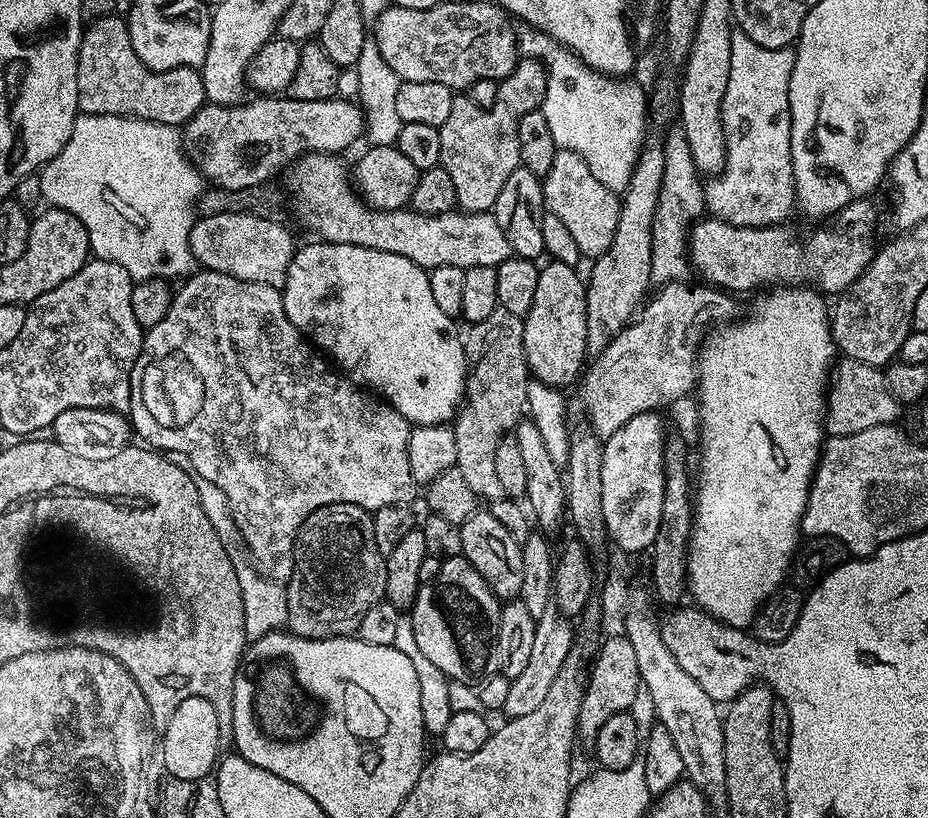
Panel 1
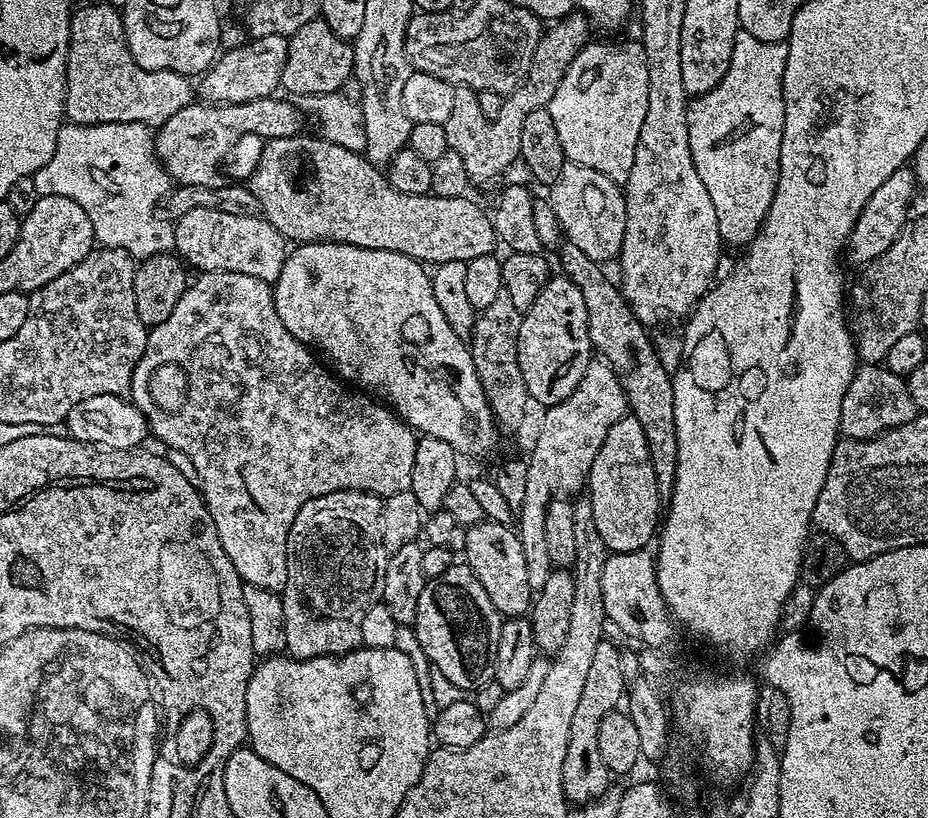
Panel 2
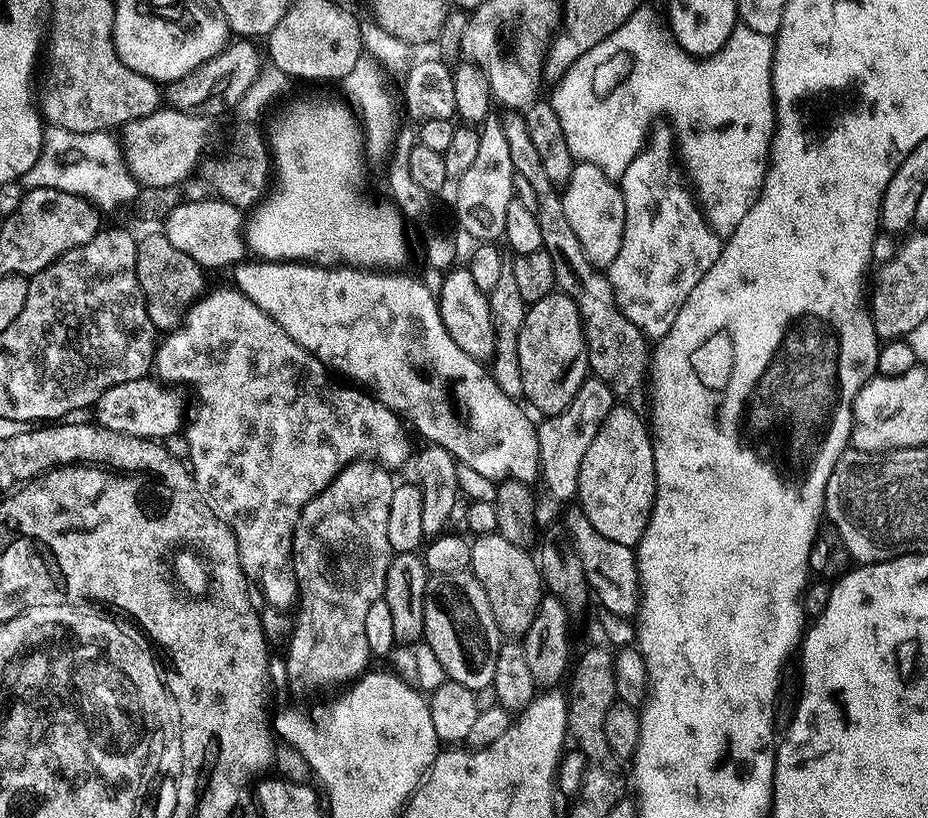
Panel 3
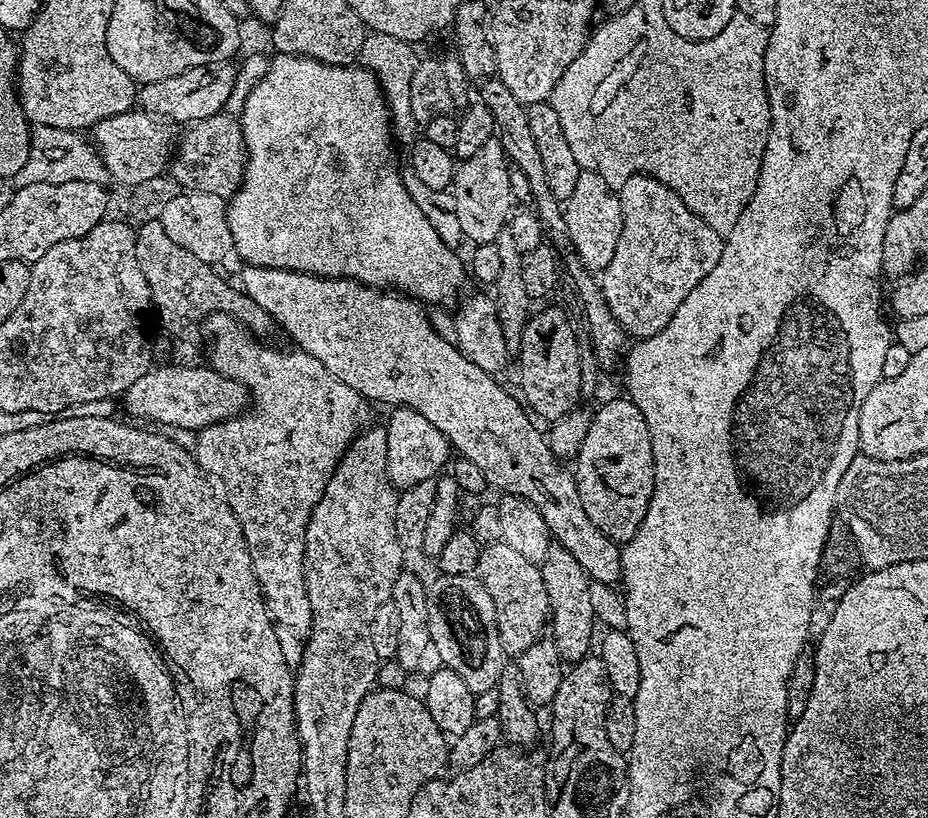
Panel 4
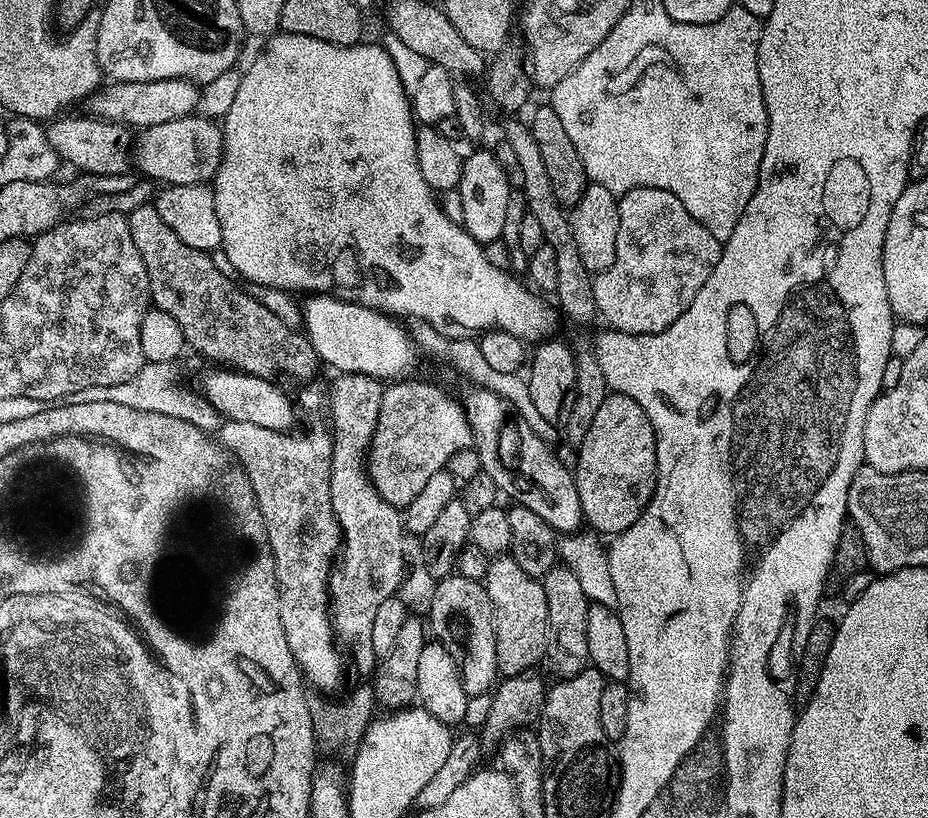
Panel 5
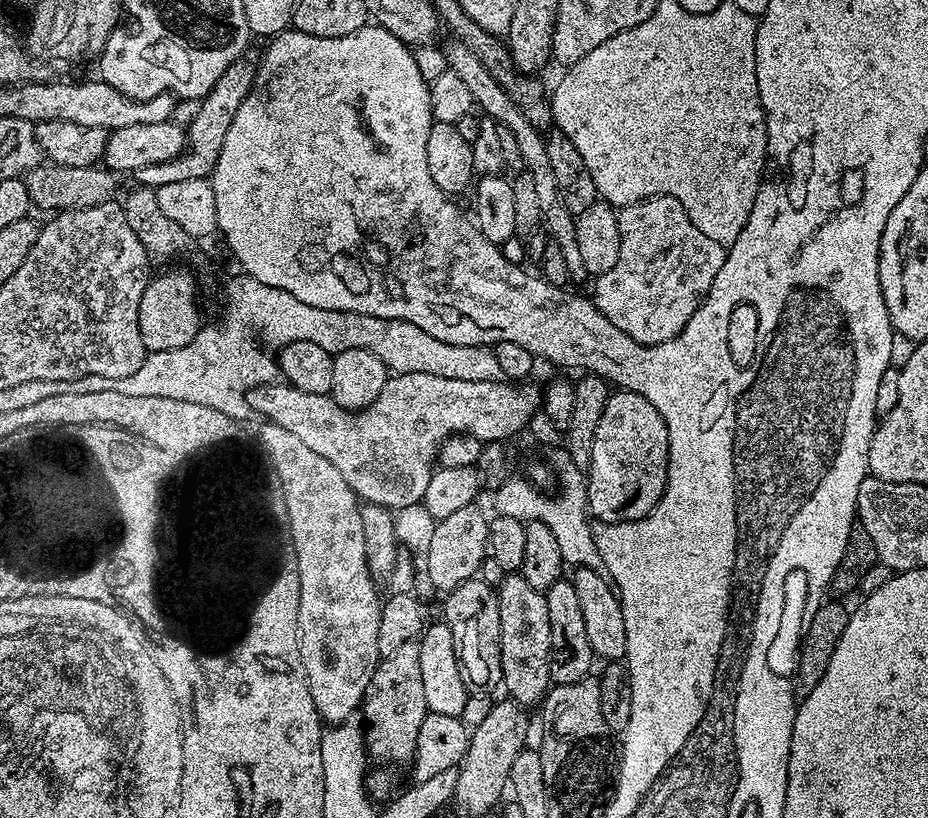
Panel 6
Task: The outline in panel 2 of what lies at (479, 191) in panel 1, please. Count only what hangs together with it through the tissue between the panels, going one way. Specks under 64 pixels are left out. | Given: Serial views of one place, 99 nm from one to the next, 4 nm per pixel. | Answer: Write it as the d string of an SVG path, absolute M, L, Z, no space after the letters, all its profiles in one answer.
M573 12L570 16L562 16L551 25L552 28L543 33L534 50L534 58L530 58L530 70L526 78L516 88L503 97L498 118L487 120L482 114L480 97L473 89L463 86L454 87L454 103L450 118L446 118L446 142L449 149L458 152L466 168L469 181L484 184L495 176L500 176L512 163L518 160L522 146L522 126L525 119L534 110L547 108L554 98L566 70L572 59L589 43L588 28L590 21L583 12Z

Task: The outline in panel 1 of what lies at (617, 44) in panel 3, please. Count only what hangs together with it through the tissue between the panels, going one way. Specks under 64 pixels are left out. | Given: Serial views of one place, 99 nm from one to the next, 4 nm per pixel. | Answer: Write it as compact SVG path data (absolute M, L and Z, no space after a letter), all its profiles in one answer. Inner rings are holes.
M521 27L516 34L516 43L521 57L535 54L548 69L542 111L557 149L578 154L602 186L619 193L622 178L631 173L640 156L644 120L646 124L645 89L643 92L632 78L606 76L589 68L569 48L559 47L537 28ZM733 31L730 46L730 82L722 98L722 130L726 138L726 162L720 173L707 181L704 203L715 219L747 228L780 226L796 208L796 183L790 154L790 74L795 51L758 46L745 32Z

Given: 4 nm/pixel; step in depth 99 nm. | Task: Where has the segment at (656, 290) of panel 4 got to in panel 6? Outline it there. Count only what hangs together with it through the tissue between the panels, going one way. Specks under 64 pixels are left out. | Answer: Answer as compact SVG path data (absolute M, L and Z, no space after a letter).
M651 196L628 204L617 211L618 234L620 235L620 253L618 262L614 262L606 274L595 277L596 296L594 303L622 334L630 334L634 342L639 344L657 344L673 340L690 322L694 310L708 297L710 286L714 286L714 278L718 278L718 270L722 270L722 262L726 255L725 245L714 242L714 238L706 238L694 222L690 222L690 214L682 210L682 202L669 196Z

